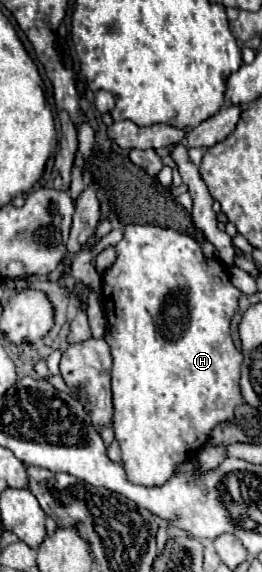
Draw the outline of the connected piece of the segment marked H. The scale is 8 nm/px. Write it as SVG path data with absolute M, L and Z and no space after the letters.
M126 224L122 240L114 248L116 262L104 272L102 284L108 320L104 340L114 358L112 422L128 480L160 486L176 472L176 464L196 456L206 446L212 428L232 420L236 406L244 402L240 394L242 352L230 338L230 322L242 292L232 286L228 268L218 258L206 258L200 244L188 234L152 224Z

